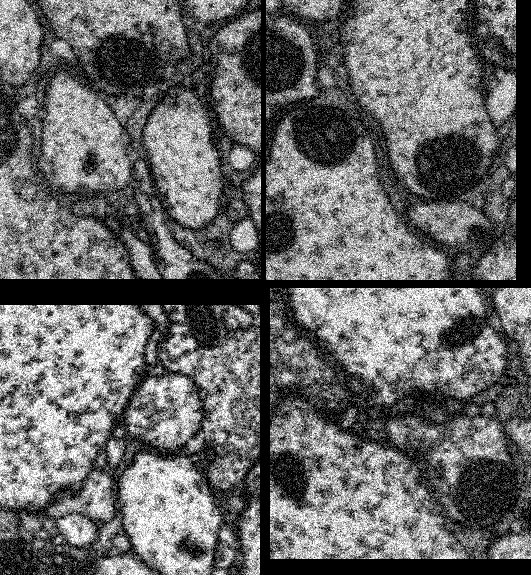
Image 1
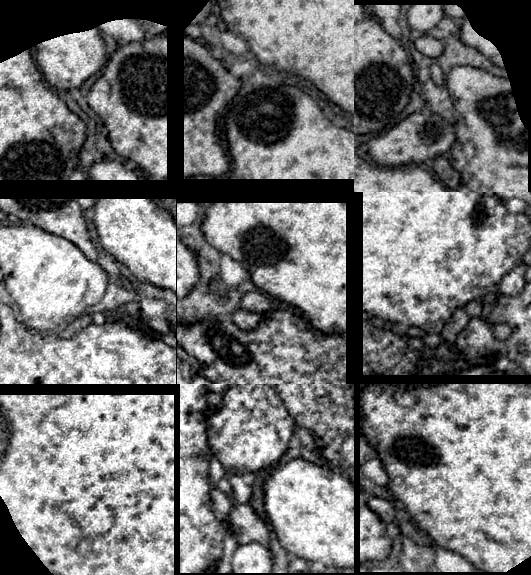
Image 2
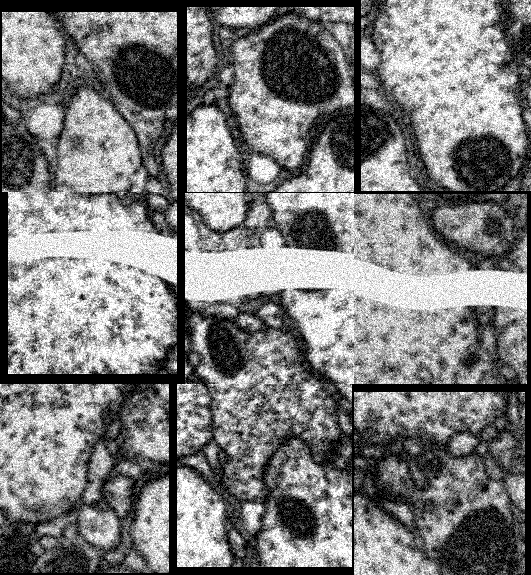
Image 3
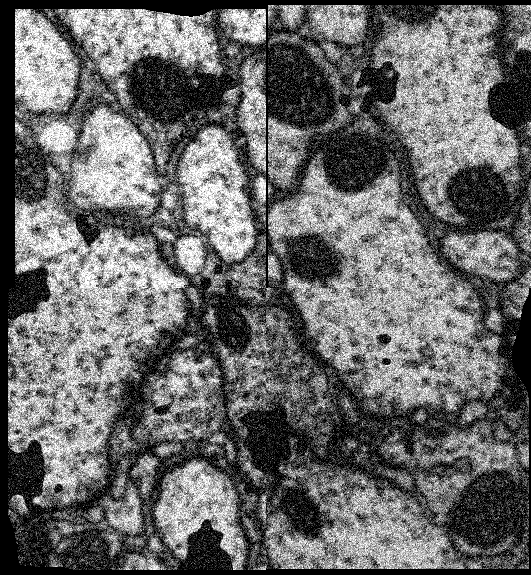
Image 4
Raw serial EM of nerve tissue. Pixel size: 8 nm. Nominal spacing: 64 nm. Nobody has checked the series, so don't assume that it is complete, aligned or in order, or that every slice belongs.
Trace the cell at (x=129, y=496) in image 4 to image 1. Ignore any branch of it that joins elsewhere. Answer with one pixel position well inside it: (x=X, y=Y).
(x=79, y=531)

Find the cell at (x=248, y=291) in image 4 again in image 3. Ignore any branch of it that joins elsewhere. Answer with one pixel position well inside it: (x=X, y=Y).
(x=251, y=323)

